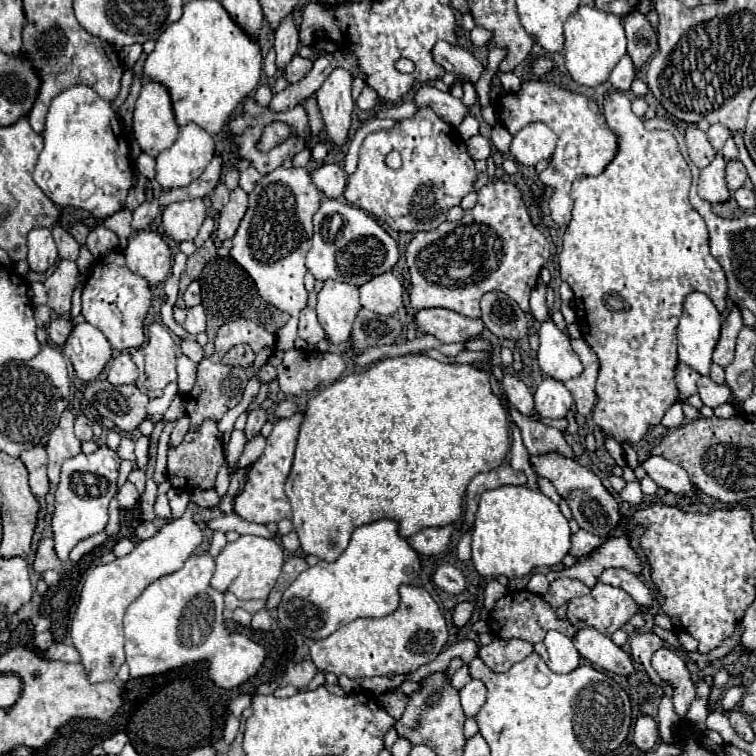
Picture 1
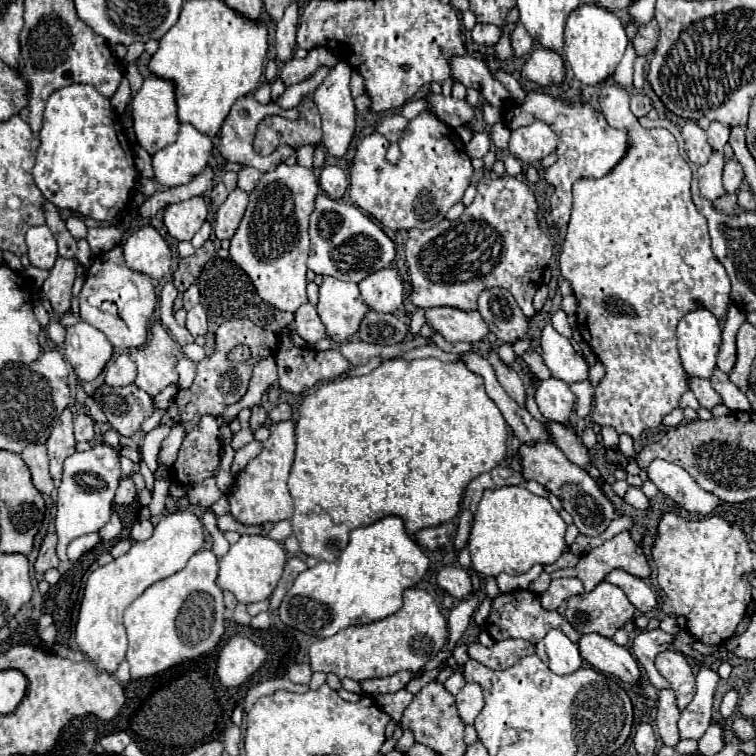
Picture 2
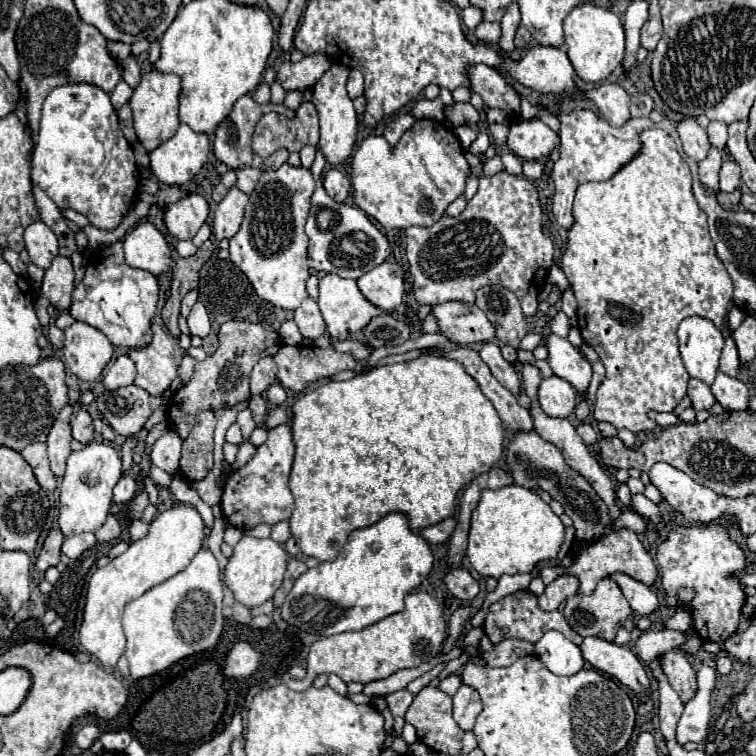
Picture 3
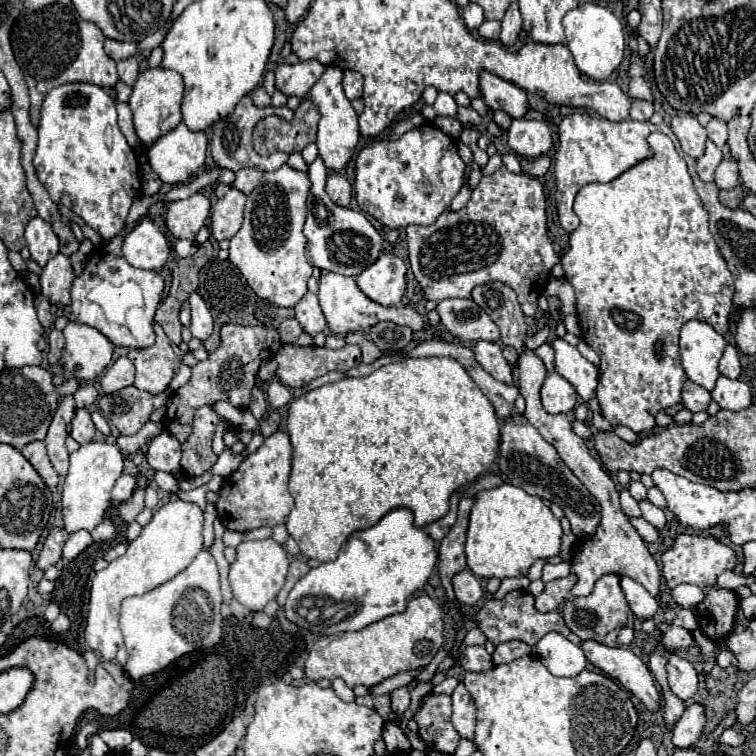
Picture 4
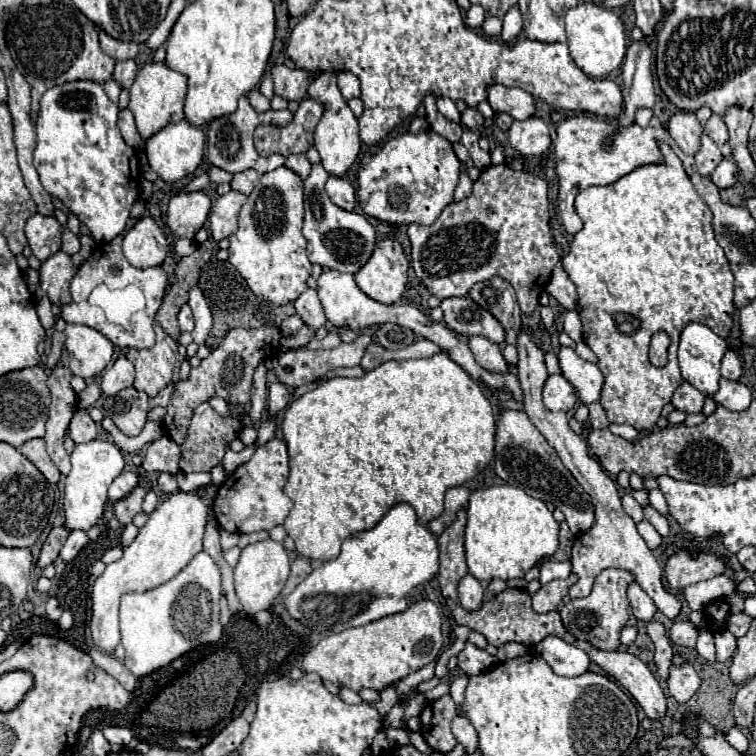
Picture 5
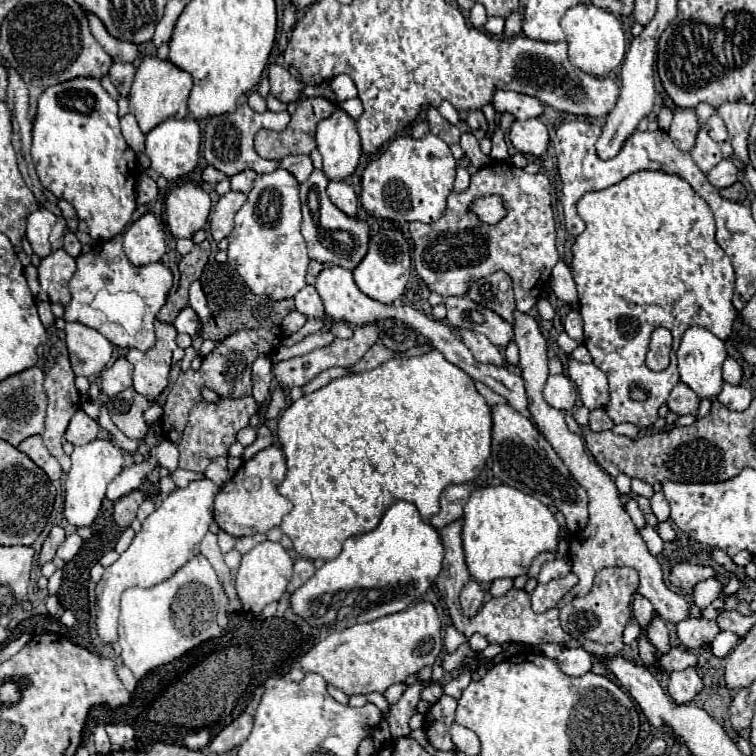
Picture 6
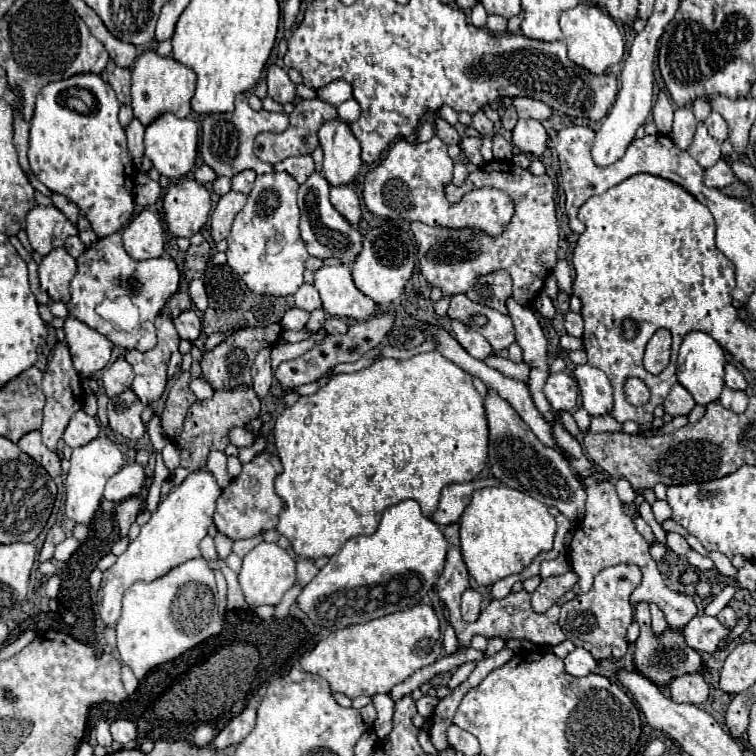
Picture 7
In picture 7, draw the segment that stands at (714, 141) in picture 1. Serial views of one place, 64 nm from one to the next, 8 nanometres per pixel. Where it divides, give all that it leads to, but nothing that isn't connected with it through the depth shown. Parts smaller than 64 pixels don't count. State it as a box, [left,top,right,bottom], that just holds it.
[704,112,728,142]

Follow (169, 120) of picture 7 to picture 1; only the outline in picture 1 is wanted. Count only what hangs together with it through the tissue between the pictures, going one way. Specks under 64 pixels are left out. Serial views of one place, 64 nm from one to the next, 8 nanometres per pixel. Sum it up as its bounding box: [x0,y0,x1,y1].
[156,124,214,190]

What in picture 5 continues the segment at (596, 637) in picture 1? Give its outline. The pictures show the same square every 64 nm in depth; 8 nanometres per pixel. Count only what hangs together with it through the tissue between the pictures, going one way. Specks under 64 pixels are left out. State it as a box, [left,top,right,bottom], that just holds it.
[574,640,666,720]

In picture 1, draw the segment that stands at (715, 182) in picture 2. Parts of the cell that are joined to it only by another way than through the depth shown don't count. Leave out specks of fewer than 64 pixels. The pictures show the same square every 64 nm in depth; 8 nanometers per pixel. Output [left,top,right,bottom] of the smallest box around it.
[698,154,730,204]

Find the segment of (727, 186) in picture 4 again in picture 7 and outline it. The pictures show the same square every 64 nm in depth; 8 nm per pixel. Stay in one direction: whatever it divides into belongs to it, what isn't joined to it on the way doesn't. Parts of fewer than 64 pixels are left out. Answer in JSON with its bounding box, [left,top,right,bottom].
[704,158,736,188]

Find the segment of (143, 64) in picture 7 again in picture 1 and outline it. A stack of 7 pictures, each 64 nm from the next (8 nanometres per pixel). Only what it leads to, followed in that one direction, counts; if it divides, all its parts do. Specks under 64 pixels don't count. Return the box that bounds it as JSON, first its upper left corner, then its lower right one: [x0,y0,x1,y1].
[134,82,178,158]

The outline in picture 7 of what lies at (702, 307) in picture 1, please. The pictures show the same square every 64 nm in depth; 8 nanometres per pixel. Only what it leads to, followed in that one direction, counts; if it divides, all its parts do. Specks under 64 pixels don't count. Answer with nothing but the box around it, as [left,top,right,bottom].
[678,330,724,404]

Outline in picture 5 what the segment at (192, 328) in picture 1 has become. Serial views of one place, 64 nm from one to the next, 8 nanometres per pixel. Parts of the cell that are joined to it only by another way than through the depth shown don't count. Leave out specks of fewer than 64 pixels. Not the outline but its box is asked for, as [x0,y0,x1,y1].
[188,288,212,344]

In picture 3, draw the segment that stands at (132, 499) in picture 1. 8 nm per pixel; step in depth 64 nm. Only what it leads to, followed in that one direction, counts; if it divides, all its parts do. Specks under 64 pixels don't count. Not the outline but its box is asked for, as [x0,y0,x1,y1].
[114,476,136,504]

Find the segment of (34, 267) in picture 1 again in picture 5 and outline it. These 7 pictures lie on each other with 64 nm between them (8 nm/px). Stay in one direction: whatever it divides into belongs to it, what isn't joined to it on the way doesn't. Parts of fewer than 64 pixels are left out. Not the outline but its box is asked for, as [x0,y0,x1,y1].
[26,214,60,262]

